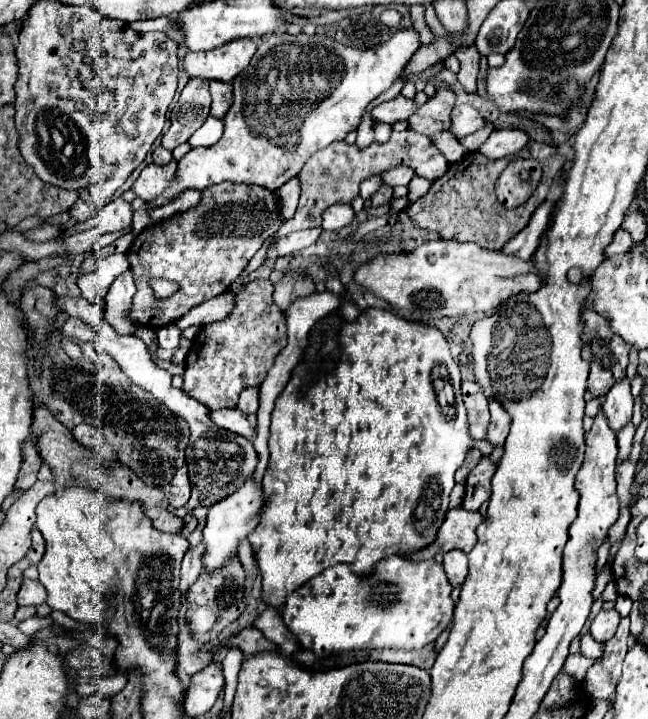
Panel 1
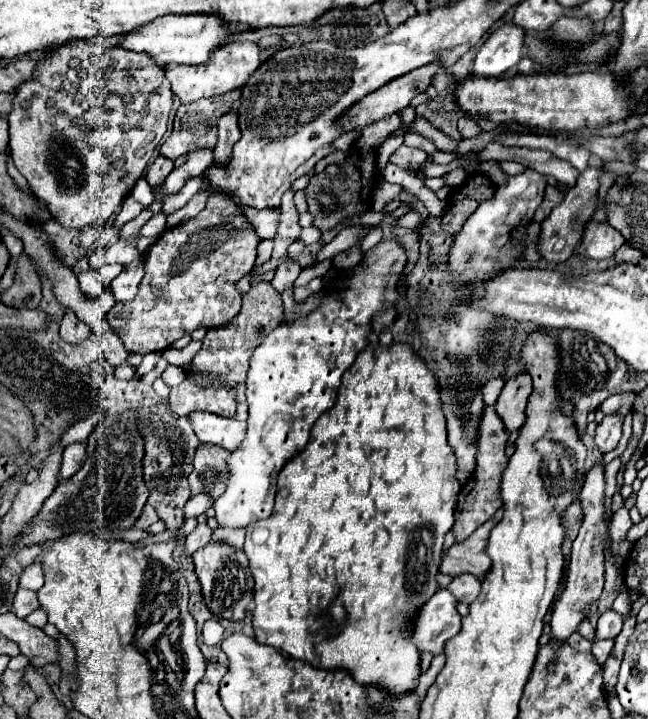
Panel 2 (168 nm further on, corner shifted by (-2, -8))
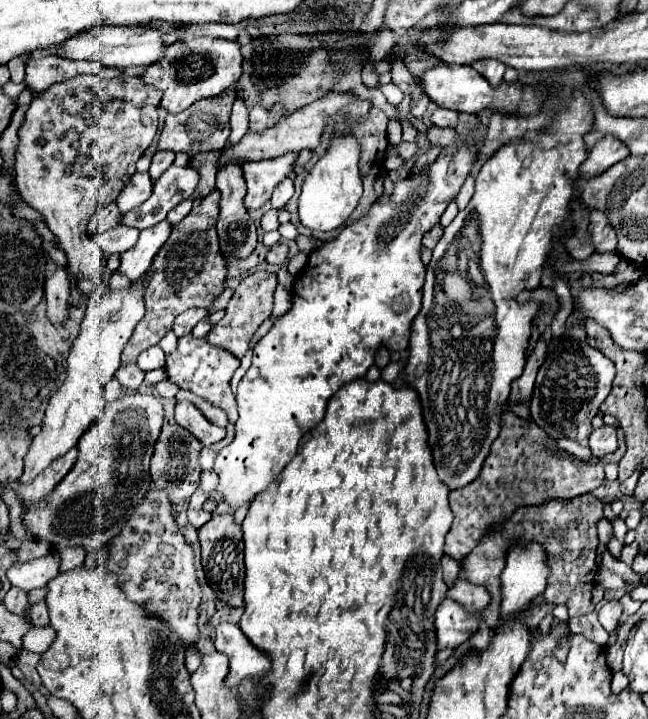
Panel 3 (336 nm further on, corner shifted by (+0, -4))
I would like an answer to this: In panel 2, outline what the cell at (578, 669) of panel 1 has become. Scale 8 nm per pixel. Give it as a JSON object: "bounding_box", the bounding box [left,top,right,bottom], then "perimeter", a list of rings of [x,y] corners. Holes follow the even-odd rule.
{"bounding_box":[593,639,615,665],"perimeter":[[[593,639],[593,655],[595,655],[595,659],[603,665],[605,661],[607,661],[607,657],[609,657],[609,653],[611,653],[611,649],[613,649],[613,643],[615,643],[615,639]]]}

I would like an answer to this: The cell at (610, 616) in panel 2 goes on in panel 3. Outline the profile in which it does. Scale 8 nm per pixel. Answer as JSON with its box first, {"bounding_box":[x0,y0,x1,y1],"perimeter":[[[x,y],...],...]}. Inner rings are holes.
{"bounding_box":[599,601,621,633],"perimeter":[[[607,601],[601,609],[599,609],[599,623],[611,633],[617,627],[617,621],[621,617],[621,603],[619,601]]]}

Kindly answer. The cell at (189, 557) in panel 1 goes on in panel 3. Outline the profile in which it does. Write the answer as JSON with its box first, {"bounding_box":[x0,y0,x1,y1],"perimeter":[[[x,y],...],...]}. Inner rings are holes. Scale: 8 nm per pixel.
{"bounding_box":[187,509,211,529],"perimeter":[[[189,509],[187,517],[189,517],[189,525],[193,525],[195,529],[201,529],[211,519],[211,513],[203,509]]]}

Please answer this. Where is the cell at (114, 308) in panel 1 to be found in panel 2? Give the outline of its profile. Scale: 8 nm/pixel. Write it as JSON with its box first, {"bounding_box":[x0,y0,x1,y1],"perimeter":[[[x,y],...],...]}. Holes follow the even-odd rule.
{"bounding_box":[111,257,143,301],"perimeter":[[[137,257],[111,281],[111,291],[117,301],[131,301],[137,295],[139,283],[143,279],[143,257]]]}

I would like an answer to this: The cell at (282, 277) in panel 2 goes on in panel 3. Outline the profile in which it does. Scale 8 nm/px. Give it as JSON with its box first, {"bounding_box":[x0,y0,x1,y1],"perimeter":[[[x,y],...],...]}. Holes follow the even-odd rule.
{"bounding_box":[267,243,289,265],"perimeter":[[[279,243],[275,247],[271,247],[271,251],[267,253],[267,261],[271,265],[285,265],[289,259],[289,247],[287,243]]]}

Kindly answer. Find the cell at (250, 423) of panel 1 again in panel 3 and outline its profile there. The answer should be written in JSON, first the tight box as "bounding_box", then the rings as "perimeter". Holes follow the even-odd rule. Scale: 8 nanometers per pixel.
{"bounding_box":[175,401,227,445],"perimeter":[[[179,401],[175,407],[175,421],[191,431],[203,445],[213,445],[221,441],[227,435],[225,427],[217,427],[211,423],[193,403],[189,401]]]}

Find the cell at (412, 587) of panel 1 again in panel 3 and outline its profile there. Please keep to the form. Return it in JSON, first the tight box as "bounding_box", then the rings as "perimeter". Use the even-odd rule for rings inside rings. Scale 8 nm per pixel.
{"bounding_box":[435,599,477,649],"perimeter":[[[445,599],[435,611],[435,633],[437,633],[437,649],[455,649],[459,647],[471,633],[477,631],[477,621],[471,619],[465,609],[453,599]]]}

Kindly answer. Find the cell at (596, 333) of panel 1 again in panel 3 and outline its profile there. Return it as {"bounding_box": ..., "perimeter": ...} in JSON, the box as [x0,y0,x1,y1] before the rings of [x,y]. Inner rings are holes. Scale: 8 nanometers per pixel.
{"bounding_box":[529,325,615,445],"perimeter":[[[571,325],[561,337],[549,341],[547,359],[539,367],[533,397],[529,403],[531,419],[553,439],[573,439],[581,445],[589,445],[591,419],[597,415],[599,405],[609,395],[611,381],[615,377],[615,365],[597,347],[589,345],[583,325]]]}

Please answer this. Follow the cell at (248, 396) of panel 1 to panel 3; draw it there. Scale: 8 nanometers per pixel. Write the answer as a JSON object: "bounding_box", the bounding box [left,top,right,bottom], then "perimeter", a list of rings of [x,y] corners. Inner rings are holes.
{"bounding_box":[165,335,239,425],"perimeter":[[[193,335],[181,337],[177,351],[167,355],[167,361],[165,361],[167,379],[177,383],[181,389],[187,389],[187,391],[211,401],[213,405],[225,409],[231,425],[235,425],[235,421],[237,421],[237,403],[235,403],[235,395],[231,391],[231,377],[237,367],[239,367],[239,361],[233,355],[209,345],[205,339],[195,339]]]}

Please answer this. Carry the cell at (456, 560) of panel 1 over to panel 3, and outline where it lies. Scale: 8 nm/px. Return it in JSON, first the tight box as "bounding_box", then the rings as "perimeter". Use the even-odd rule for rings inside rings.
{"bounding_box":[447,579,491,611],"perimeter":[[[457,579],[453,583],[453,587],[447,591],[447,597],[457,601],[459,605],[463,605],[465,611],[483,611],[491,601],[485,587],[473,585],[467,579]]]}

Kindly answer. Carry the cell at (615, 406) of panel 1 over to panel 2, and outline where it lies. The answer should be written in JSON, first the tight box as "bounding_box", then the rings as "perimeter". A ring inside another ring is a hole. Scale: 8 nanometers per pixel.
{"bounding_box":[595,415,623,453],"perimeter":[[[607,415],[603,423],[597,427],[595,445],[601,453],[609,453],[617,447],[621,439],[621,425],[623,425],[623,419],[619,415]]]}

